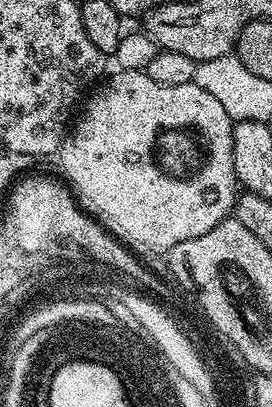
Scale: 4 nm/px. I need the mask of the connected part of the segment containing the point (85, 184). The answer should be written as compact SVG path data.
M118 70L115 73L115 76L99 92L91 91L89 93L90 101L88 101L88 96L85 101L86 109L84 109L84 104L81 109L82 117L79 120L77 117L73 121L66 139L62 141L62 146L56 153L56 160L62 163L63 174L61 173L61 175L64 177L65 183L72 189L78 203L95 217L107 232L117 236L127 248L135 253L162 252L162 254L166 254L169 253L172 246L184 242L188 238L200 238L200 234L208 234L208 230L212 230L221 220L227 219L233 213L234 201L240 195L240 185L234 169L235 121L230 119L224 106L220 106L220 102L216 102L216 98L212 98L212 94L208 94L208 90L204 90L196 83L184 86L160 86L160 82L152 82L152 78L148 78L145 71Z

